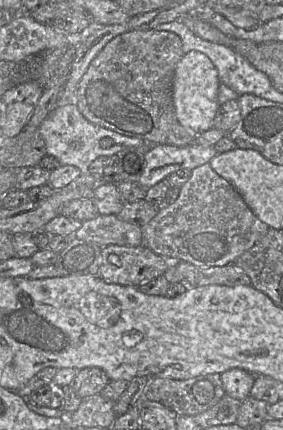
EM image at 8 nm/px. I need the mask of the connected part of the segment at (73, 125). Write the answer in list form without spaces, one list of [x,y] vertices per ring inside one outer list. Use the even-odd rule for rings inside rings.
[[[76,104],[57,106],[41,123],[39,133],[45,141],[46,153],[55,157],[61,165],[71,165],[79,168],[81,174],[89,174],[90,164],[100,156],[112,157],[123,148],[134,147],[137,150],[148,150],[156,145],[147,140],[136,137],[128,137],[110,129],[106,129],[90,122],[79,111]],[[103,138],[111,138],[114,145],[108,149],[103,149],[100,141]]]

